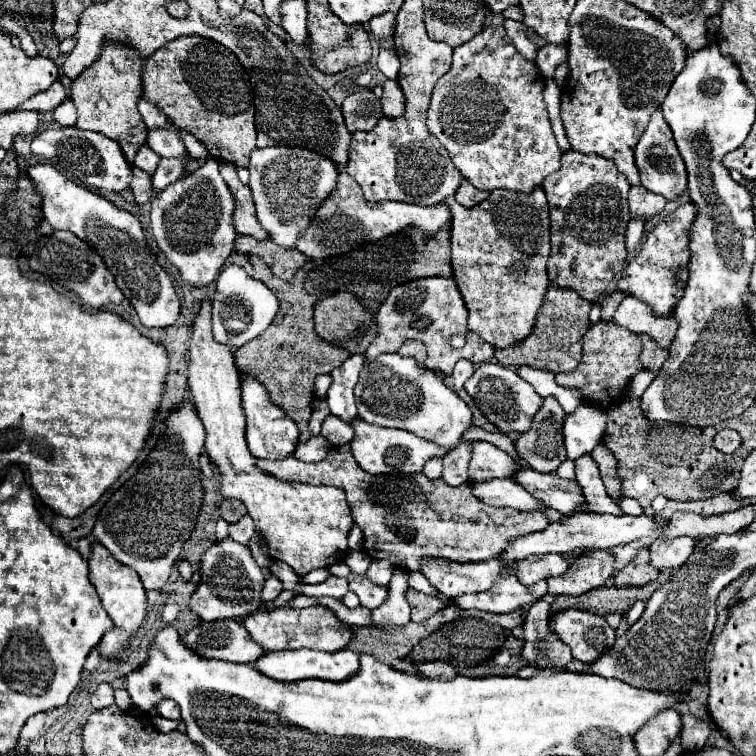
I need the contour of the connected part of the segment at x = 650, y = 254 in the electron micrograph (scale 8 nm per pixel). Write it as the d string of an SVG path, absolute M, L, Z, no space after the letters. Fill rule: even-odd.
M685 203L679 205L673 213L669 213L665 219L661 219L647 235L643 247L631 257L627 263L621 281L617 283L619 291L629 291L633 297L645 301L653 307L655 315L669 315L685 289L687 283L687 263L689 263L689 227L695 221L695 205Z

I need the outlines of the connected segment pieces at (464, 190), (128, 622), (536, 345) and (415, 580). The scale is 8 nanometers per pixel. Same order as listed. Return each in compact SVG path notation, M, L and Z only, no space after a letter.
M467 179L461 181L461 187L459 187L457 193L455 193L455 201L457 201L459 205L463 205L463 207L475 207L477 203L481 203L481 201L487 199L487 197L489 197L489 191L479 191L479 189L475 189Z
M93 543L93 553L89 559L89 579L95 587L107 615L113 621L113 629L103 635L101 643L97 645L97 651L105 657L115 657L127 647L127 641L137 633L137 629L141 627L141 623L145 619L145 613L147 613L145 593L147 591L143 589L139 575L131 567L117 563L117 559L113 559L113 555L109 555L109 551L101 543Z
M549 285L543 305L537 313L537 321L533 325L533 333L529 333L521 343L507 347L507 349L497 349L495 359L501 365L531 365L531 367L541 367L551 373L563 373L563 371L573 371L579 361L581 361L581 345L583 345L583 335L589 329L589 309L591 303L581 299L575 291Z
M419 571L409 573L409 589L415 589L415 591L427 593L427 595L435 595L437 593L433 587L429 587L429 581Z

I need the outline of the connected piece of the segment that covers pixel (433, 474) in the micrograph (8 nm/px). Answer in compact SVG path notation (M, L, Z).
M433 457L433 459L429 459L429 461L425 463L425 467L423 467L421 473L423 473L427 479L439 479L439 477L441 477L441 471L443 471L442 457Z

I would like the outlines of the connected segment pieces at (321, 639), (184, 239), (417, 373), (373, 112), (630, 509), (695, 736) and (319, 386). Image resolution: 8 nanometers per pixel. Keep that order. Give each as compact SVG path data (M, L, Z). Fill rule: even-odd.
M279 607L275 611L257 611L243 619L249 635L265 647L265 651L281 651L281 649L319 649L319 651L339 651L345 649L353 637L353 627L339 621L333 611L327 607L309 607L309 609L293 609Z
M209 159L193 171L193 175L185 175L177 183L171 183L151 201L151 229L159 249L181 271L183 281L195 287L205 287L215 281L223 263L233 253L237 239L233 227L235 199L217 167L219 161Z
M383 353L375 361L365 361L355 387L355 399L363 421L405 429L447 447L459 445L463 431L471 427L467 403L433 371L419 367L413 357L401 357L399 353Z
M363 89L359 93L351 93L349 97L345 97L341 109L343 109L345 125L347 125L347 129L351 133L369 131L383 117L381 101L373 95L371 89Z
M623 498L623 503L621 503L621 507L623 507L623 511L625 511L625 514L627 515L639 516L646 513L646 510L643 509L639 505L638 501L633 498Z
M683 713L681 715L683 721L683 733L681 733L681 747L687 753L699 751L707 745L707 737L709 737L709 725L695 719L691 713Z
M319 375L319 377L315 379L315 395L317 395L317 397L325 397L325 395L327 395L327 389L331 387L331 383L333 383L331 375Z

